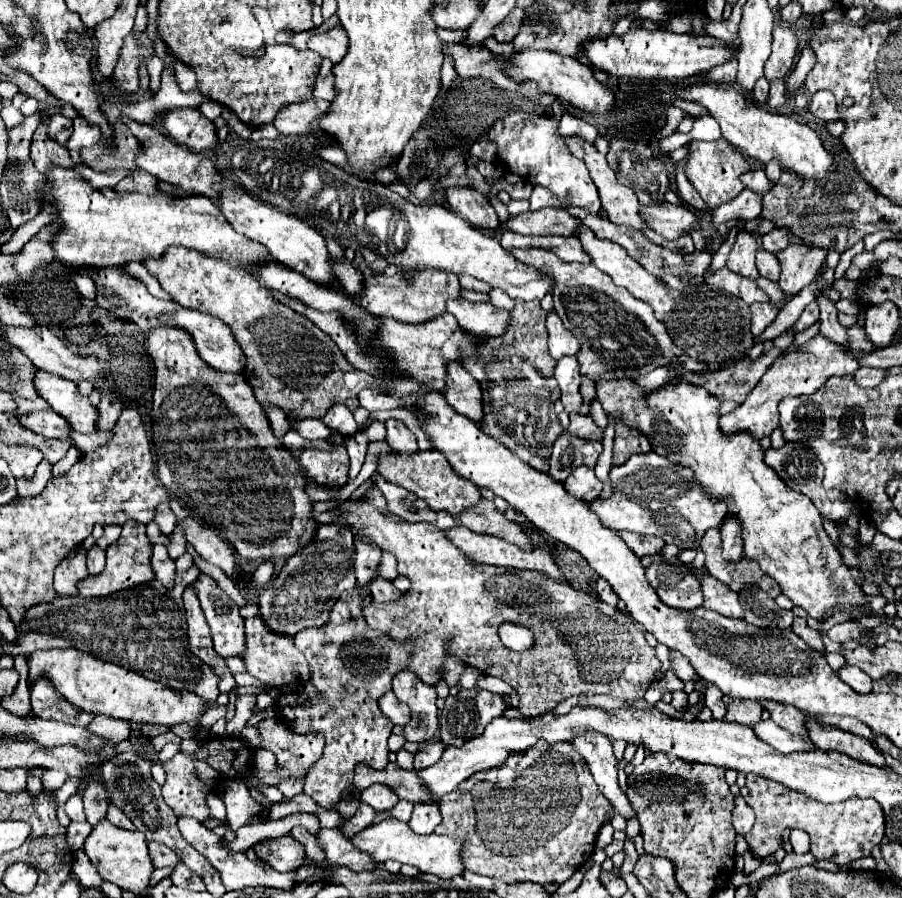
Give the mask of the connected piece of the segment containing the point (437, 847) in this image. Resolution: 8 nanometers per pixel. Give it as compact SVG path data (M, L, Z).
M385 819L379 825L371 825L367 829L363 829L361 833L357 833L351 843L365 853L371 853L379 863L387 861L387 859L395 859L399 863L407 863L417 867L421 873L431 873L437 875L441 879L451 879L455 875L461 875L465 871L463 867L463 857L461 857L461 847L463 841L455 841L451 837L445 835L417 835L409 829L407 823L397 821L397 819Z

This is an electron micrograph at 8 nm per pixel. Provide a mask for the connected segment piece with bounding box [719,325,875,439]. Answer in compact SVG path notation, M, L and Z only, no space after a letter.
M853 325L853 327L847 329L847 333L849 333L849 339L851 339L851 349L853 349L851 353L843 351L839 345L827 341L825 337L815 335L801 349L791 351L789 355L777 357L775 363L761 377L761 381L755 385L755 389L747 395L745 403L739 405L735 411L731 411L731 413L721 417L719 429L723 433L727 433L727 435L731 435L735 431L745 431L745 433L751 433L751 437L755 437L755 439L763 439L763 437L771 435L771 431L775 427L779 427L777 405L779 405L781 399L799 397L799 395L811 395L833 375L853 375L859 369L859 357L855 355L855 349L869 353L875 347L867 341L863 327Z

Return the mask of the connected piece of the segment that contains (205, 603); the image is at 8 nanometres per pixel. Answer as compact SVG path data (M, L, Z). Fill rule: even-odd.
M199 575L191 585L197 593L201 609L207 617L213 637L213 649L221 657L241 655L245 645L243 617L239 615L239 605L229 599L209 575Z

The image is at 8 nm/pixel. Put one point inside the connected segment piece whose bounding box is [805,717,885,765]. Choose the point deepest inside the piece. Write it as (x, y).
(827, 738)

